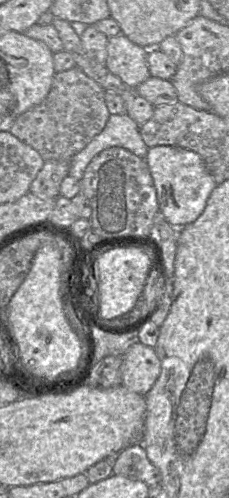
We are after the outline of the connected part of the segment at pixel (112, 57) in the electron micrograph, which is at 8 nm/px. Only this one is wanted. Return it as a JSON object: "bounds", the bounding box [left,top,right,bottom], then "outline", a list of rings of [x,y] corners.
{"bounds":[105,33,151,89],"outline":[[[120,33],[108,38],[105,65],[129,88],[135,89],[151,76],[147,65],[148,51]]]}

